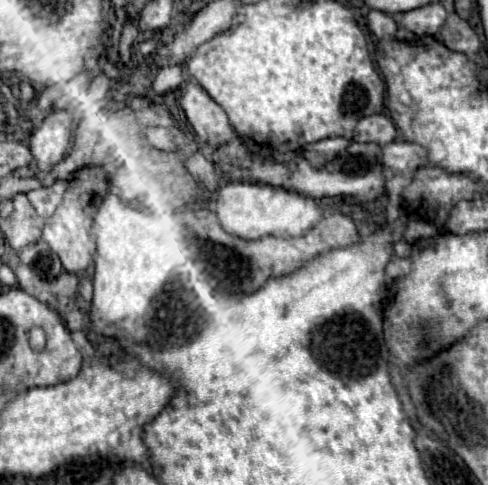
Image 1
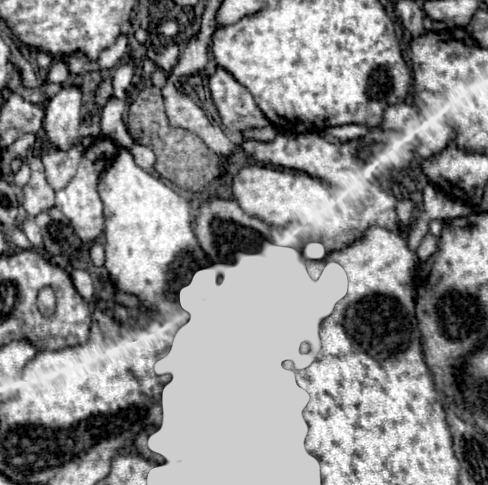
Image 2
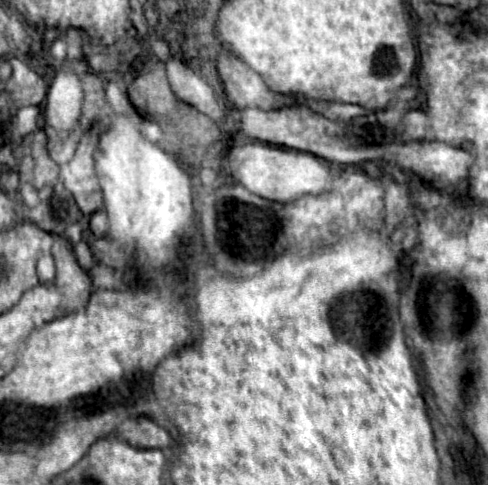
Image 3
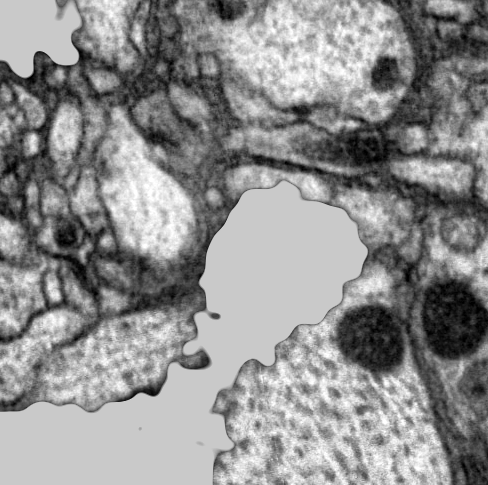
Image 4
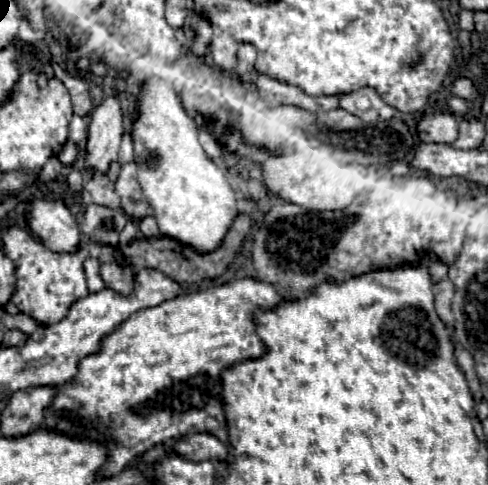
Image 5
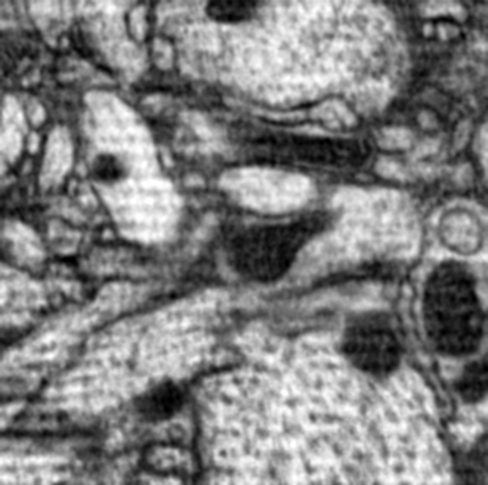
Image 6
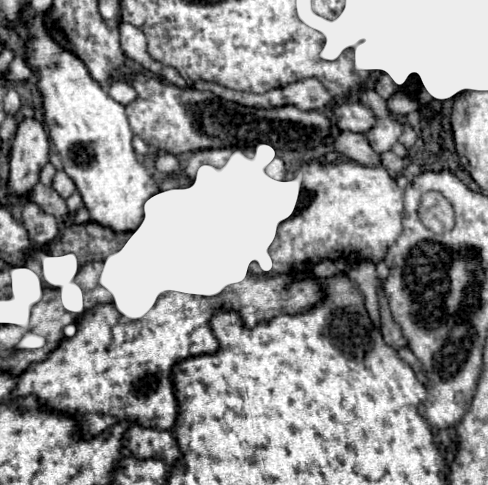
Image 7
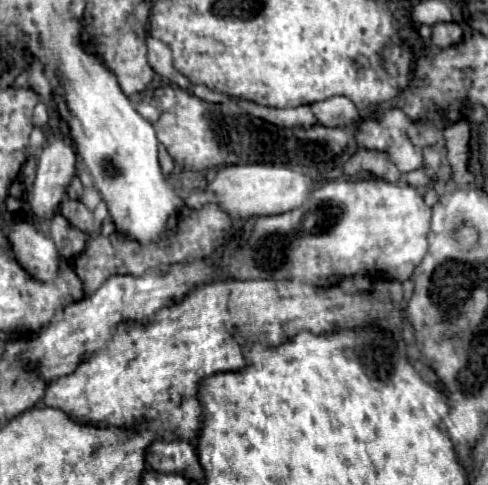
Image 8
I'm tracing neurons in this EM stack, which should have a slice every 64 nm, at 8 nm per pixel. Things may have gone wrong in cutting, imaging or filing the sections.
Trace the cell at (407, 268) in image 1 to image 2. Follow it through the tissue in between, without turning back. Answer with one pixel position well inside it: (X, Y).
(431, 243)

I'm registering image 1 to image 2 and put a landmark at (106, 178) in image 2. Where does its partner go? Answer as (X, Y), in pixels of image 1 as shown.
(92, 212)

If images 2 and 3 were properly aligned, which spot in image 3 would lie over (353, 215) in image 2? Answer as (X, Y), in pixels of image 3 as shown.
(340, 206)

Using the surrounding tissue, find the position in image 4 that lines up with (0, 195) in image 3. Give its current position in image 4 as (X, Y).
(6, 220)

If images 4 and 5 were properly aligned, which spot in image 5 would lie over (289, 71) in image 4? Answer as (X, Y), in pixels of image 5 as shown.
(325, 58)

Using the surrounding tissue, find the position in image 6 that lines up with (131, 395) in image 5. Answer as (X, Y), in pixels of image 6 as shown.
(94, 407)

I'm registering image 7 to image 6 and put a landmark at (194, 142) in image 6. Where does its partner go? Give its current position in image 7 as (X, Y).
(167, 127)

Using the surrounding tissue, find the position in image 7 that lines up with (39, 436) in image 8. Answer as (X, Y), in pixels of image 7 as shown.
(17, 423)

